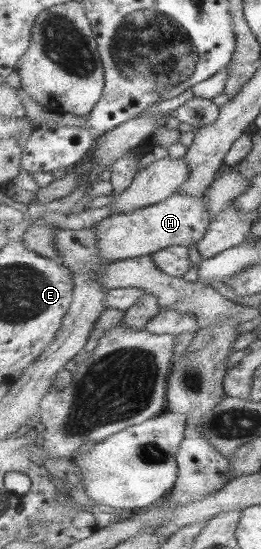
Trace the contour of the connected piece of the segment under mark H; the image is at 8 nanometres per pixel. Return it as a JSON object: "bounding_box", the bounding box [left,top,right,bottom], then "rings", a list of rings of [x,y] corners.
{"bounding_box":[96,193,212,262],"rings":[[[176,193],[172,198],[154,206],[147,206],[124,212],[112,214],[96,226],[99,237],[100,250],[104,260],[118,262],[142,256],[151,256],[156,251],[166,249],[172,245],[191,247],[200,244],[210,231],[212,216],[210,216],[208,193],[202,198],[192,198],[190,194]]]}

